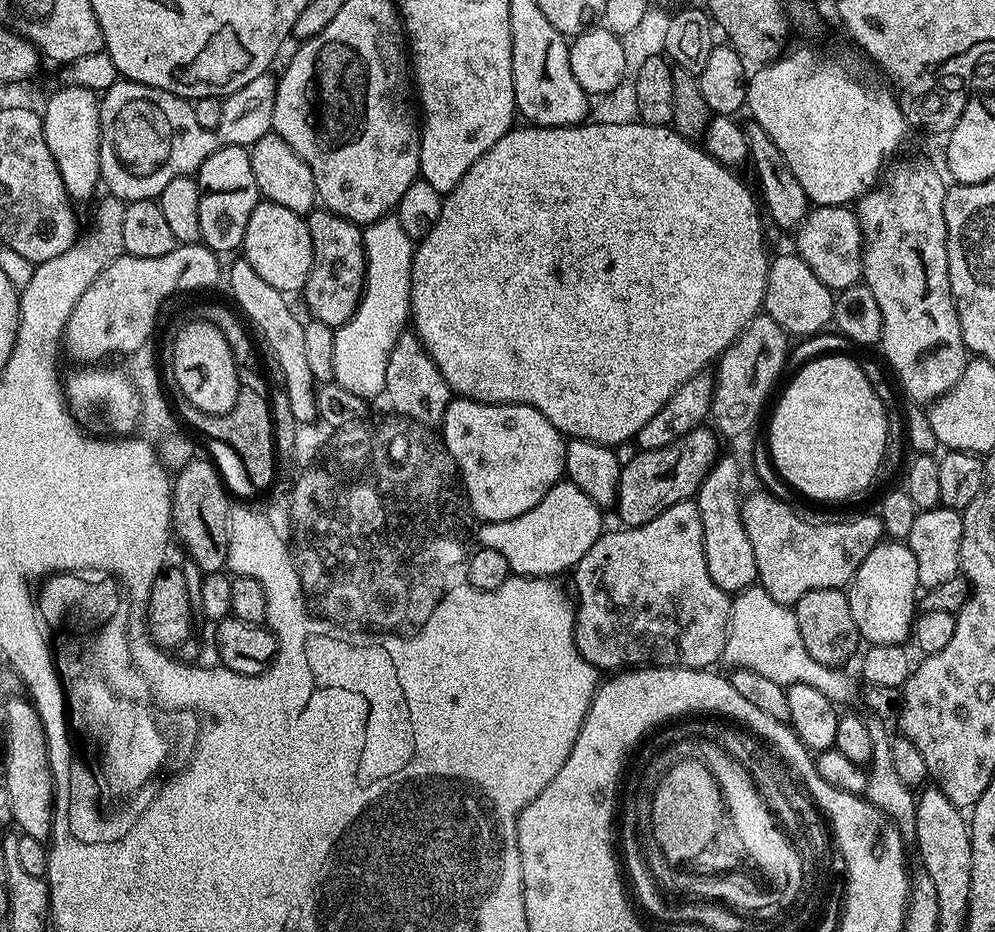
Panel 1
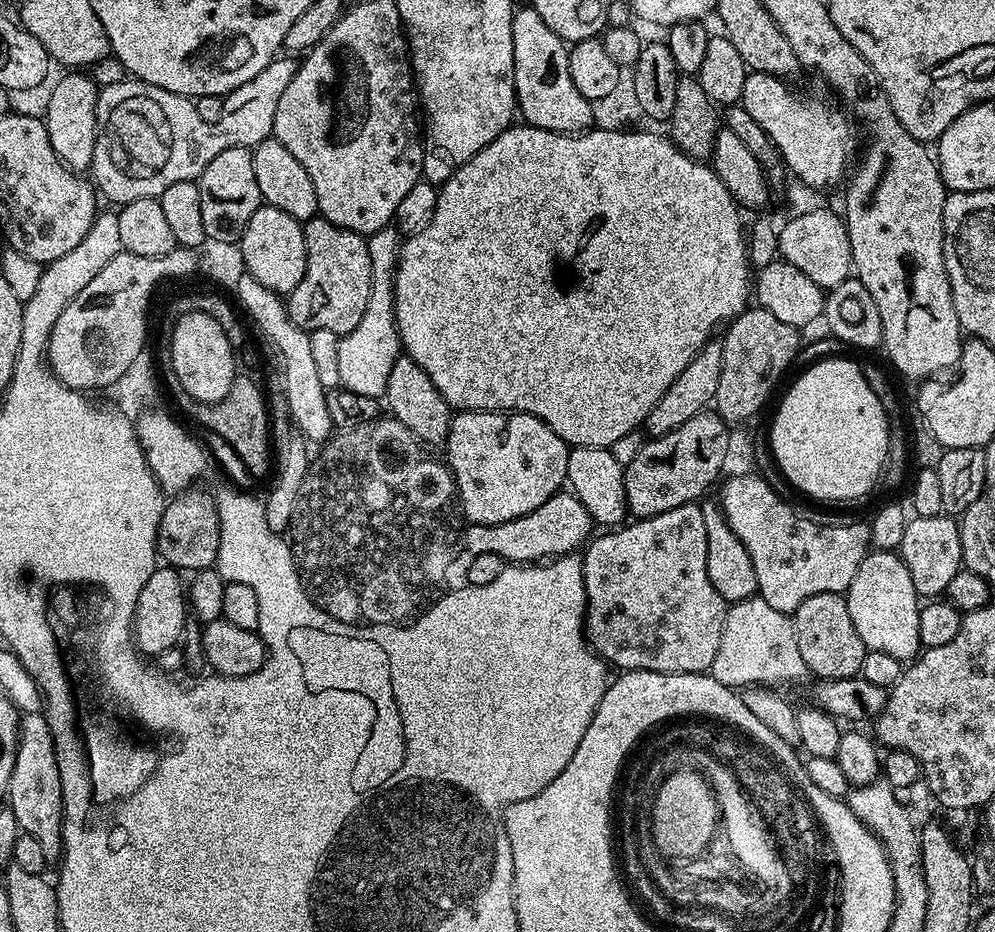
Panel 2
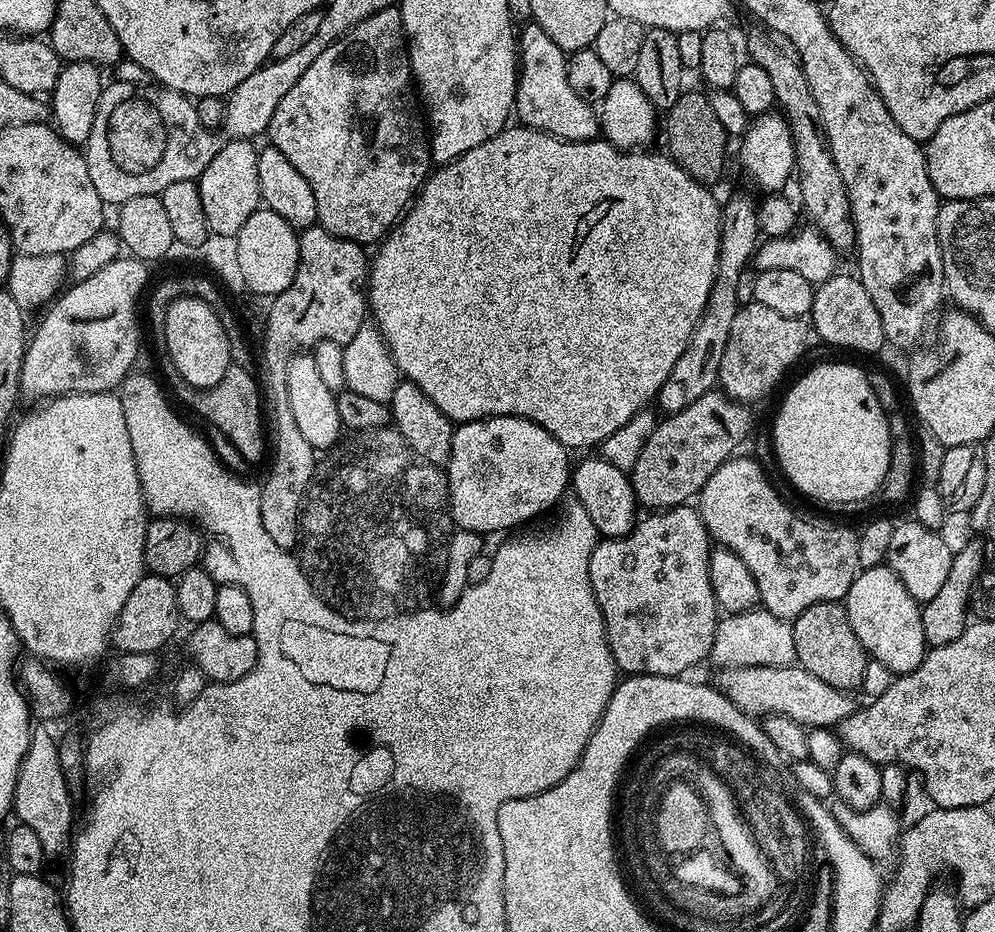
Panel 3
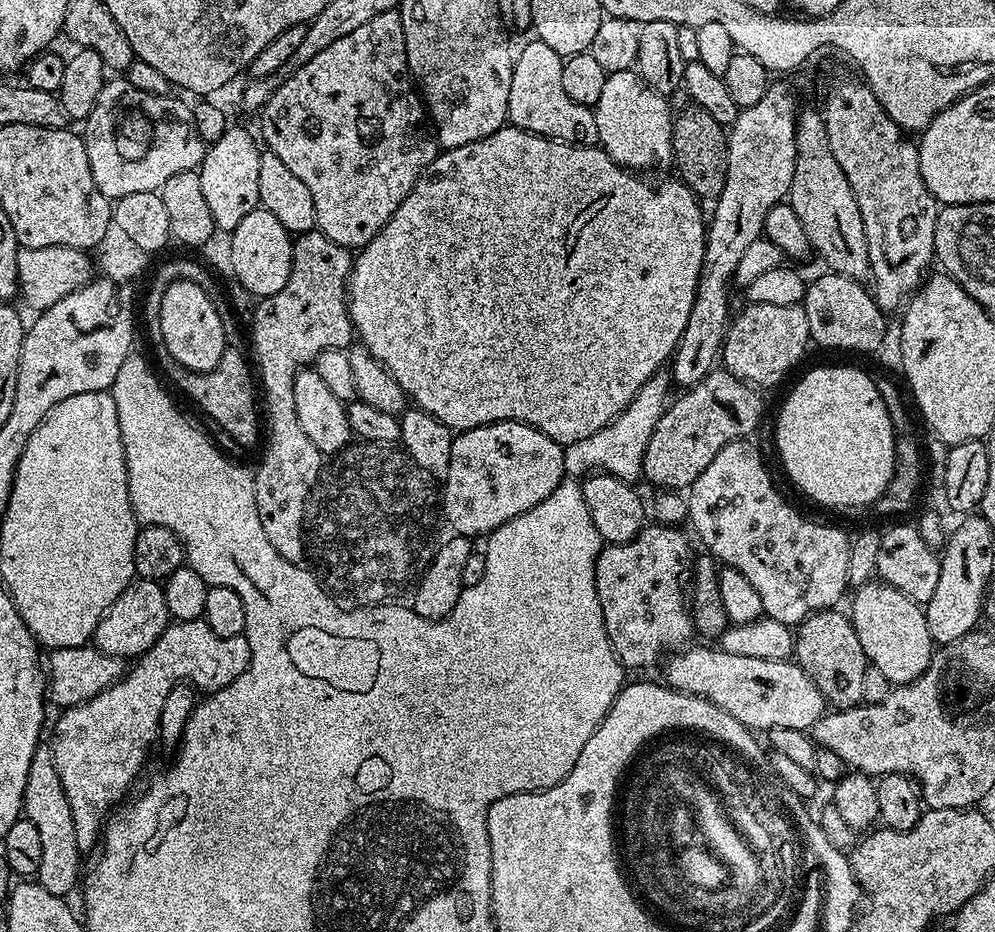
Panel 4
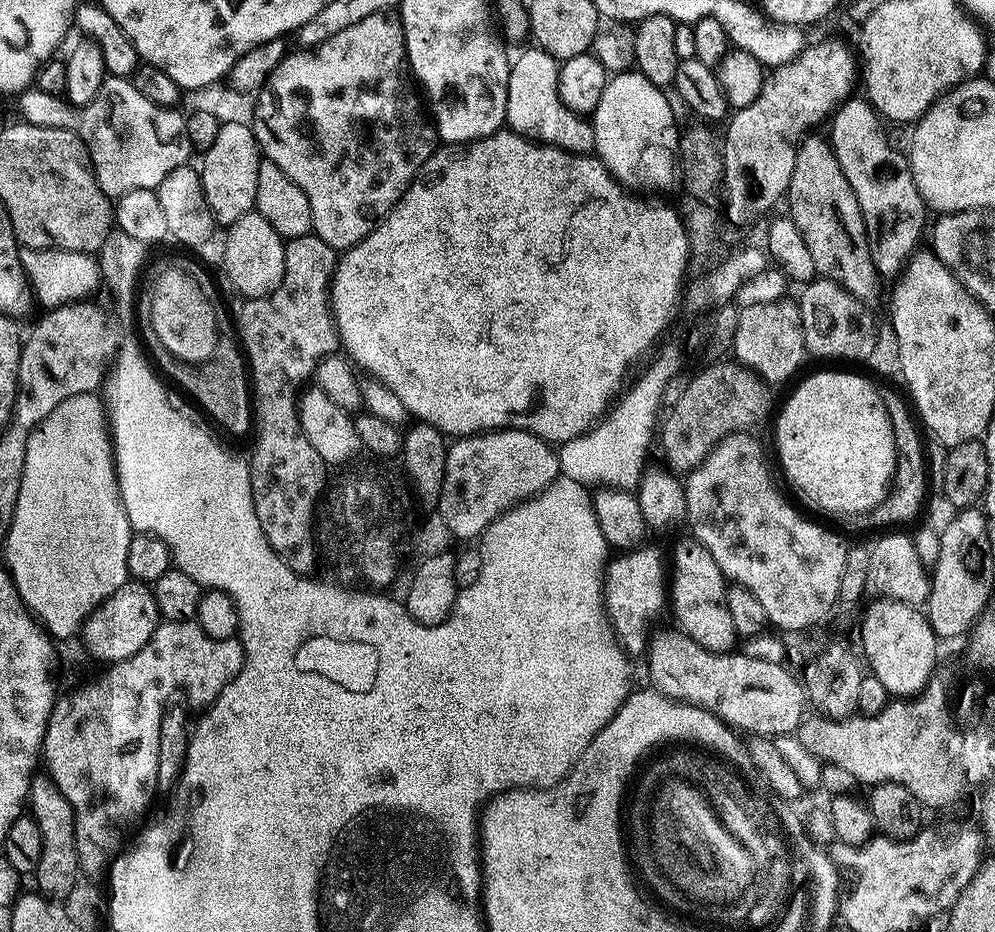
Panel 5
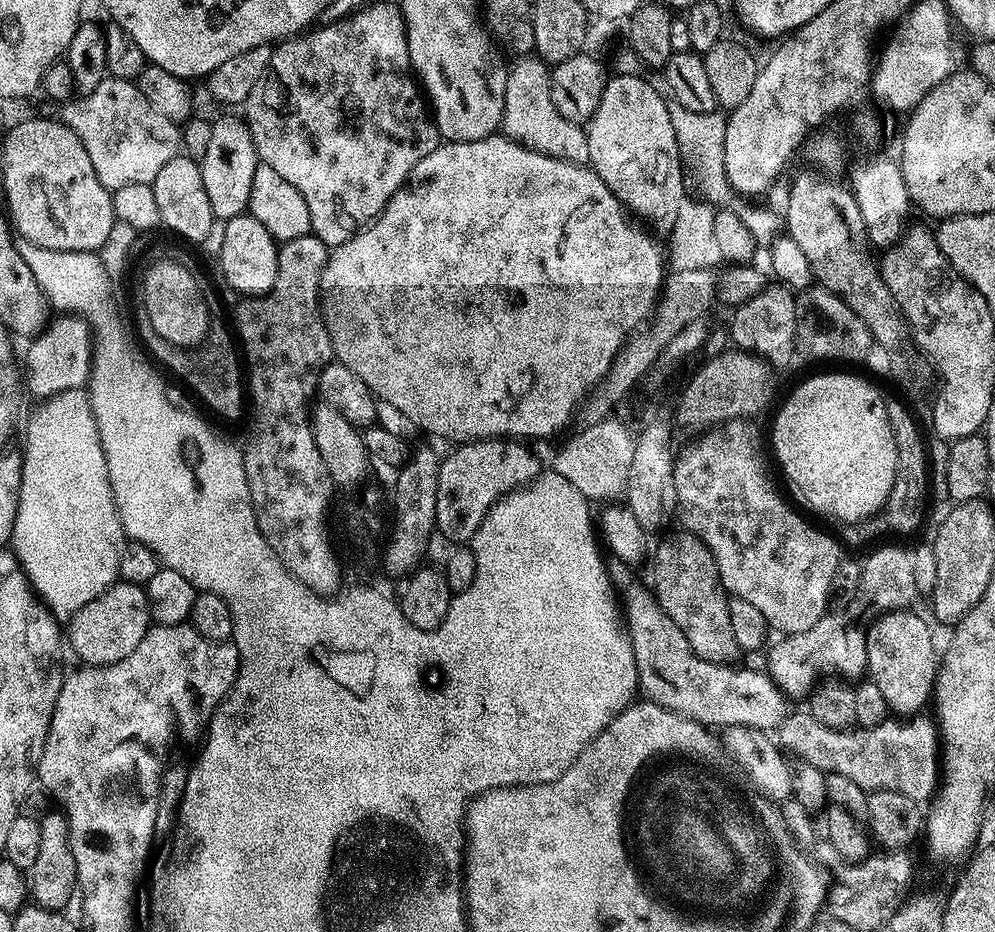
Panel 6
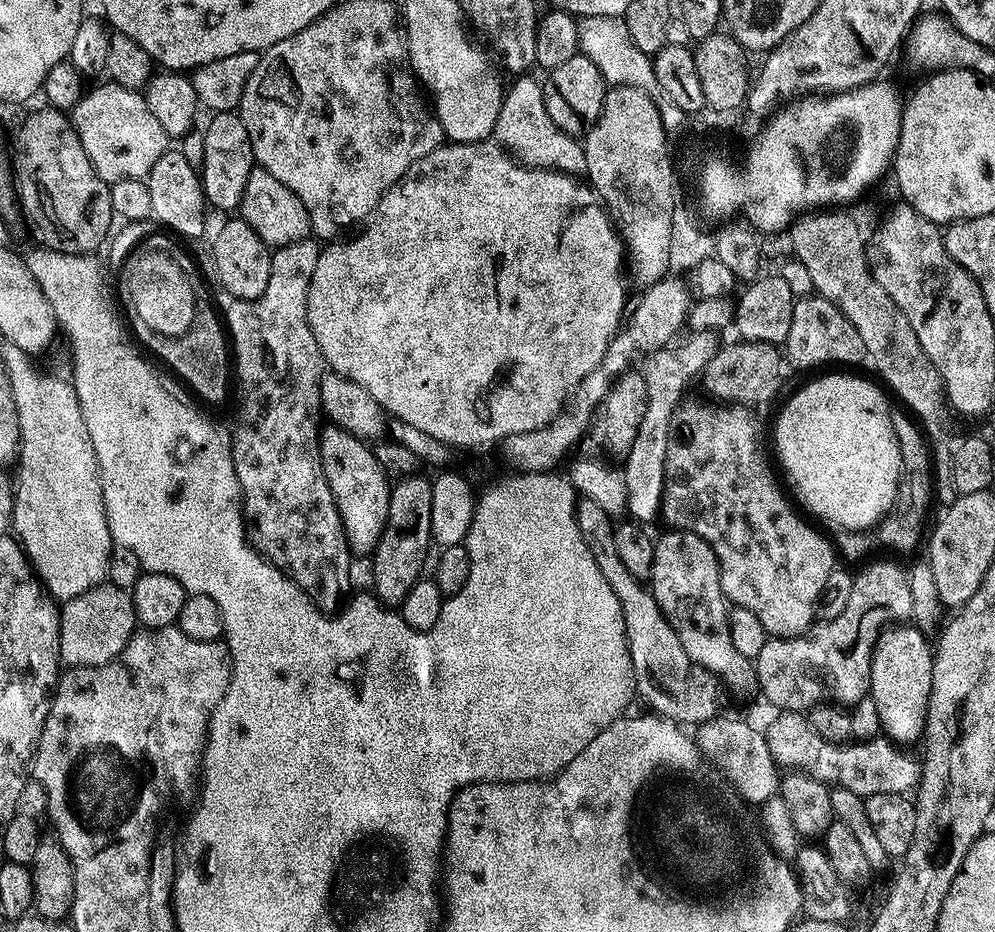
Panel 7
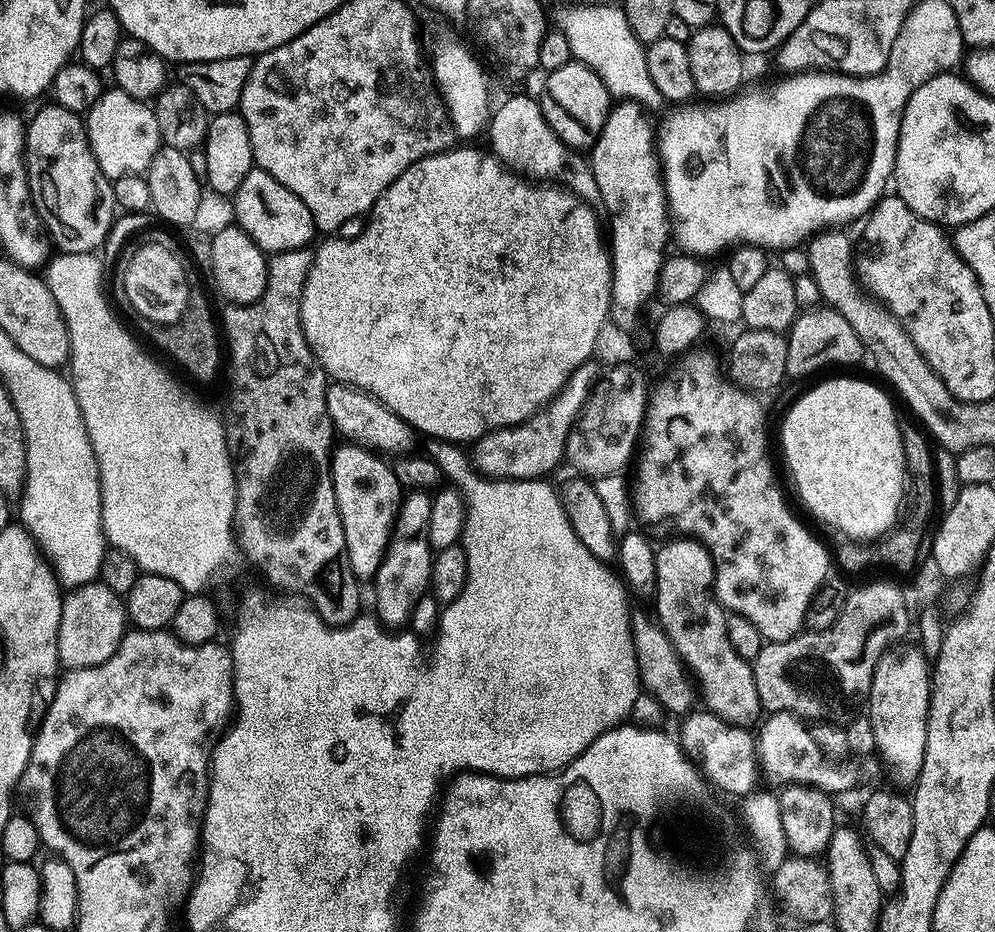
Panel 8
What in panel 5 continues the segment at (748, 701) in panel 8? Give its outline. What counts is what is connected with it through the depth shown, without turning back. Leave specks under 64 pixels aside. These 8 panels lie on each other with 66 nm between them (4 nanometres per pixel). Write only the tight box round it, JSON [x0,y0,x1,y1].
[670,539,738,653]

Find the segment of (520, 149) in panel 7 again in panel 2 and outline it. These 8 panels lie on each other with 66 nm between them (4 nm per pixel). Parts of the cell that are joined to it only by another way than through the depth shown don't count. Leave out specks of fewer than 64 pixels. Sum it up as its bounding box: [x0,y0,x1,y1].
[512,6,593,134]

